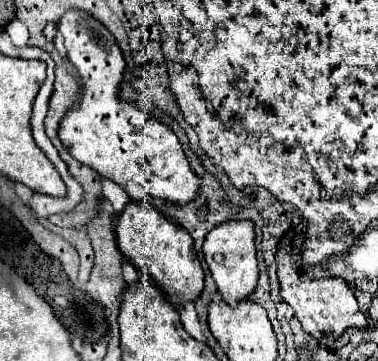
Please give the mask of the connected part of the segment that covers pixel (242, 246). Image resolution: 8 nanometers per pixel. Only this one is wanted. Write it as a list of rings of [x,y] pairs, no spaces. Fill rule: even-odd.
[[[240,220],[240,222],[228,222],[216,226],[212,232],[208,232],[202,250],[224,302],[236,306],[242,300],[248,300],[248,296],[252,296],[252,292],[256,290],[256,282],[258,282],[254,224],[248,220]]]

